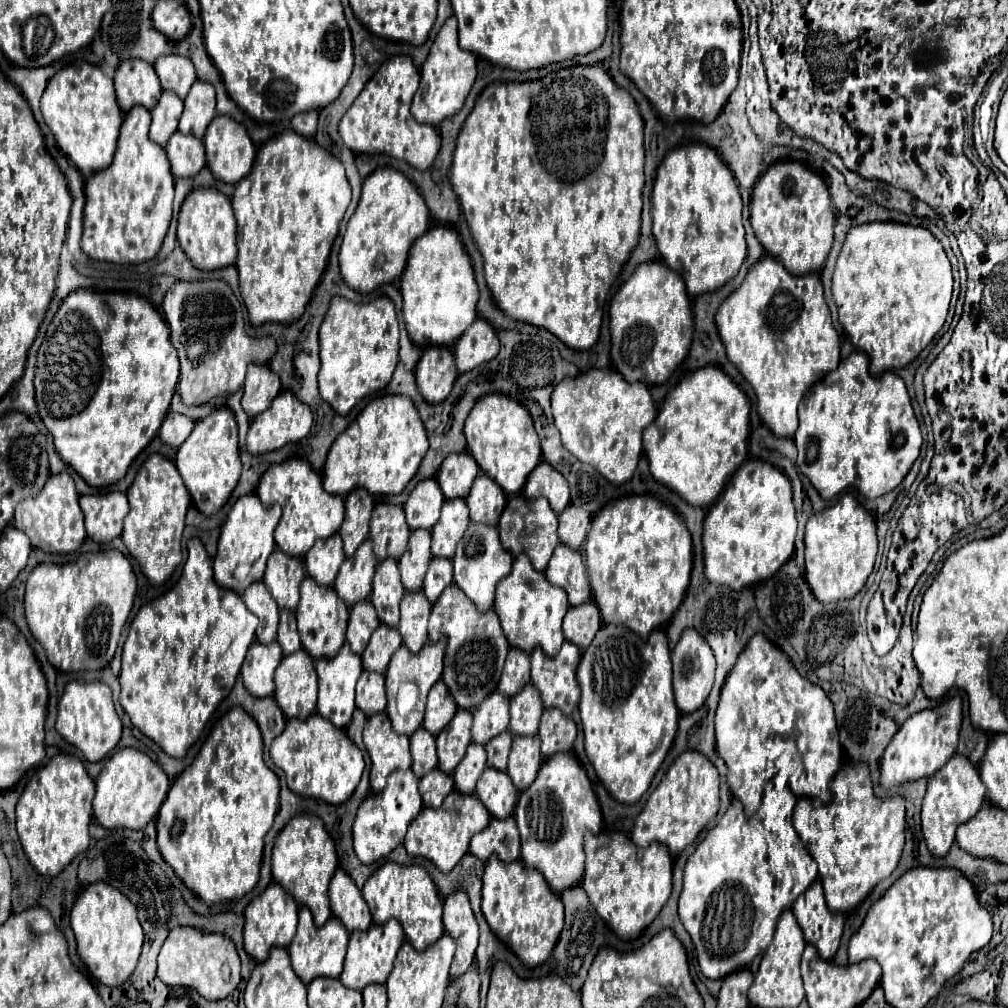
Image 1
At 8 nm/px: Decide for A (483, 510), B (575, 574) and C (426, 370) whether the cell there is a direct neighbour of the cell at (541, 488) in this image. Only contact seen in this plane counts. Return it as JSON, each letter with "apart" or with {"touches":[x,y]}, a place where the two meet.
{"A":"apart","B":"apart","C":"apart"}

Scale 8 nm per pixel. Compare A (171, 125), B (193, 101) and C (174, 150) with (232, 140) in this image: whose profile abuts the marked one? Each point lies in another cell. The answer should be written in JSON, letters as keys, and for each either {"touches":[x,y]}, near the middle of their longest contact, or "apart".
{"A":"apart","B":{"touches":[207,126]},"C":{"touches":[204,152]}}

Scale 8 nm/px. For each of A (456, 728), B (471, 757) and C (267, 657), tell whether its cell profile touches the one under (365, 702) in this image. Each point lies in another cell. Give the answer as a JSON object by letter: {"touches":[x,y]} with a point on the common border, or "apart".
{"A":"apart","B":"apart","C":"apart"}

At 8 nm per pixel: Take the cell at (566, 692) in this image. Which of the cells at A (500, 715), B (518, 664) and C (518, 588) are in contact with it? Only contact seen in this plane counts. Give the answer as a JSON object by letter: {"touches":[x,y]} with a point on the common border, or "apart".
{"A":"apart","B":{"touches":[530,667]},"C":{"touches":[547,654]}}

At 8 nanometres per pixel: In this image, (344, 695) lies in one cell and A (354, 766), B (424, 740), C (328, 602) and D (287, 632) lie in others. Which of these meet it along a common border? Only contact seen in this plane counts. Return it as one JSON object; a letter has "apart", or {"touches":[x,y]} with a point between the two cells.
{"A":{"touches":[328,722]},"B":"apart","C":{"touches":[334,656]},"D":"apart"}

